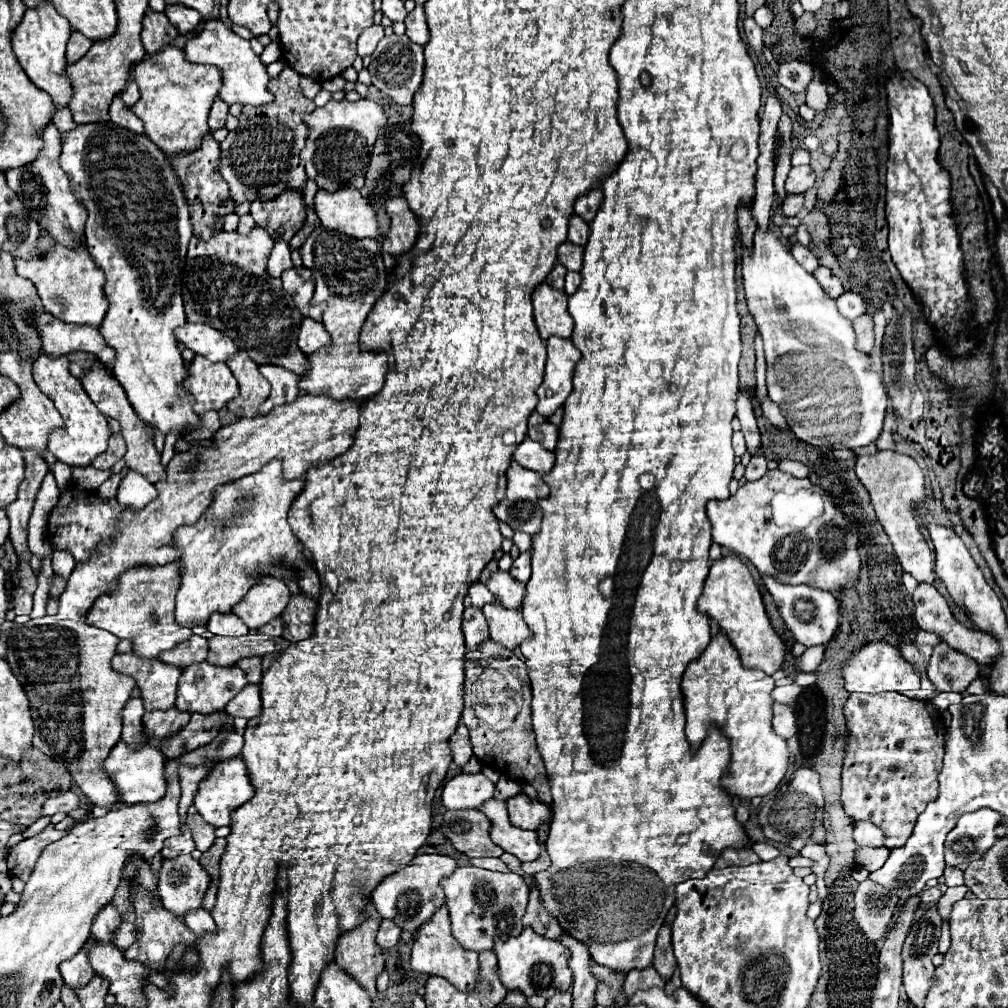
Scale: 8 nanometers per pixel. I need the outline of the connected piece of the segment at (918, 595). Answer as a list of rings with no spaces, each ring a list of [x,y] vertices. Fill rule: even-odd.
[[[918,584],[918,588],[912,594],[912,600],[914,600],[914,618],[916,618],[916,622],[918,622],[918,626],[922,630],[938,634],[940,640],[944,640],[946,644],[950,644],[954,650],[960,650],[966,656],[974,658],[978,664],[990,664],[998,656],[998,648],[1000,646],[996,644],[996,640],[992,636],[988,636],[988,634],[982,634],[978,630],[970,630],[970,628],[962,626],[952,616],[946,600],[942,598],[942,594],[934,586],[930,586],[930,584]]]

